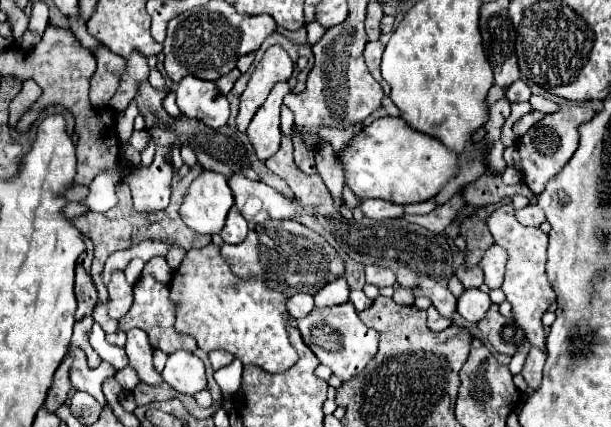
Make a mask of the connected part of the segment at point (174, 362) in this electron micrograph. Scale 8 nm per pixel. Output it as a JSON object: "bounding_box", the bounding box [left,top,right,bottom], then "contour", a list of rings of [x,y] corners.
{"bounding_box":[161,351,207,395],"contour":[[[189,351],[171,353],[161,375],[173,389],[187,393],[187,395],[207,389],[205,365],[197,355],[193,355]]]}

